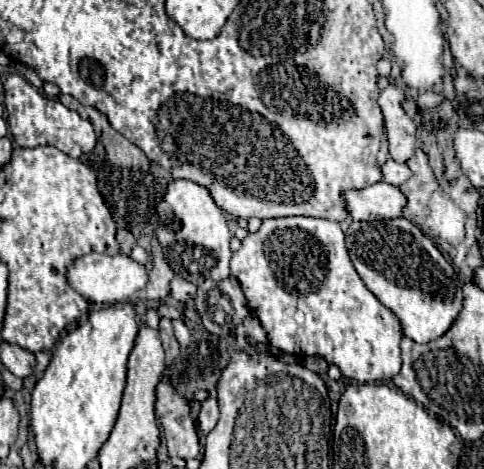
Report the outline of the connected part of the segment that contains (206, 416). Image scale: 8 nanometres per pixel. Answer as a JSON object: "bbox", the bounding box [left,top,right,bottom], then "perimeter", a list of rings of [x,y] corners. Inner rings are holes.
{"bbox":[199,398,219,434],"perimeter":[[[207,398],[201,406],[201,414],[199,414],[199,430],[201,434],[209,434],[215,424],[217,424],[217,418],[219,418],[219,404],[217,404],[217,398]]]}

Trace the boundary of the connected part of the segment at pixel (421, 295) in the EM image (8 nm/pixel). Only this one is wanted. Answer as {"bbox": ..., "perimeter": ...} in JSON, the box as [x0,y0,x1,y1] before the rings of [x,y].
{"bbox":[345,216,463,344],"perimeter":[[[403,216],[385,222],[351,222],[345,242],[357,274],[379,302],[399,318],[405,336],[427,344],[451,328],[463,304],[461,282],[455,268],[421,228]]]}

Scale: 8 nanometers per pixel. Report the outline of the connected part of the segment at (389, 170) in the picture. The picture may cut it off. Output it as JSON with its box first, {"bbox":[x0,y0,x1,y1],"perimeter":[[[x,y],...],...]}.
{"bbox":[383,158,413,186],"perimeter":[[[389,158],[387,164],[385,164],[385,168],[383,168],[383,180],[387,184],[393,184],[393,186],[401,186],[403,182],[407,182],[411,178],[411,174],[413,172],[409,170],[407,164],[399,164],[393,158]]]}

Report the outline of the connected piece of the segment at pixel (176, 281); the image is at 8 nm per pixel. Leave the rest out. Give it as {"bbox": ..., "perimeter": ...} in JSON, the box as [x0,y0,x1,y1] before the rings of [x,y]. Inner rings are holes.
{"bbox":[169,276,197,302],"perimeter":[[[175,276],[175,278],[171,280],[169,288],[171,288],[171,296],[173,296],[177,302],[189,302],[189,300],[195,298],[195,292],[197,292],[197,286],[195,286],[195,284],[191,284],[191,282],[187,282],[187,280],[179,278],[179,276]]]}

